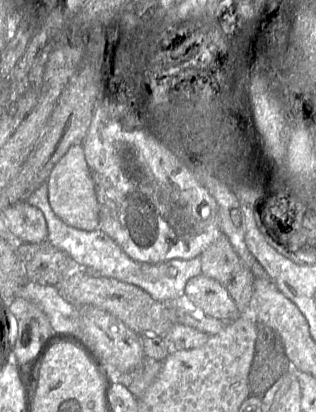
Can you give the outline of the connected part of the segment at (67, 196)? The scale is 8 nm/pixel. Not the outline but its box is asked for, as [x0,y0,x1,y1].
[47,144,99,231]

